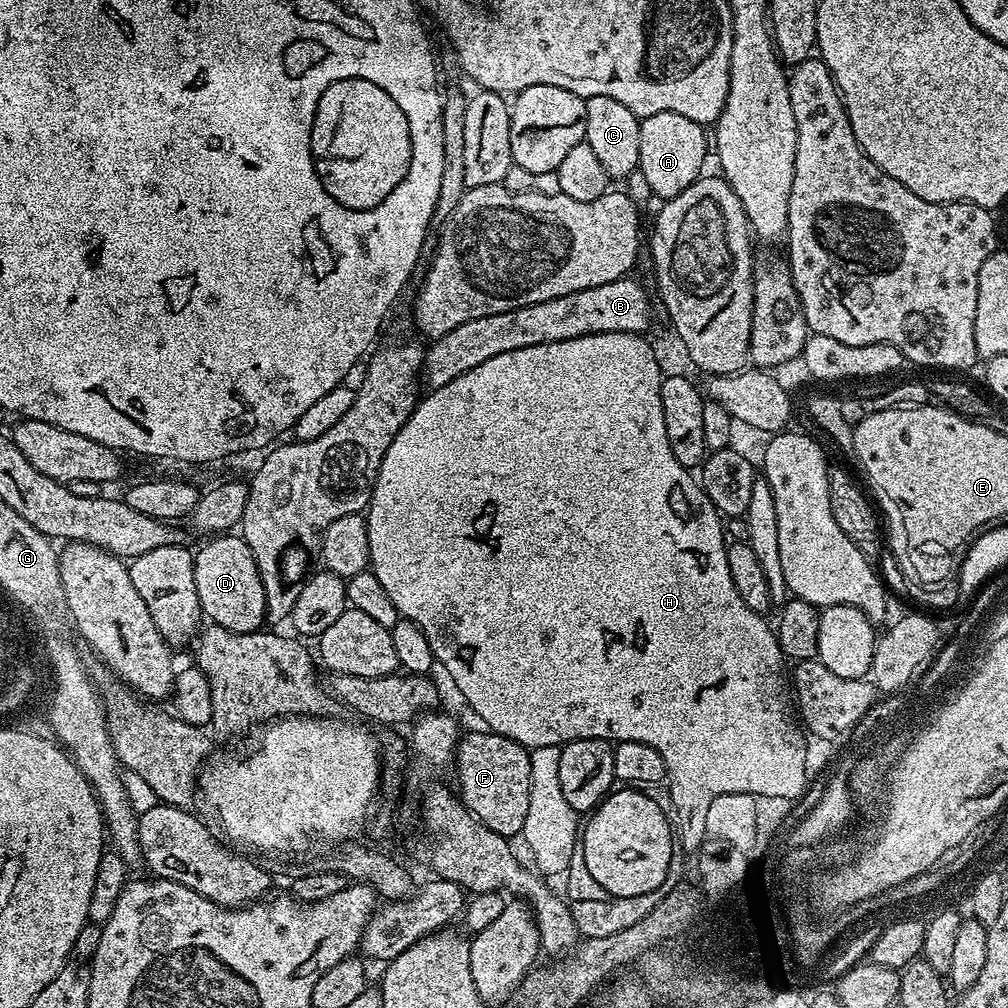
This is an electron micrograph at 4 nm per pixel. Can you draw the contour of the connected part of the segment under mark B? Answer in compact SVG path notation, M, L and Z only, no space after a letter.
M632 279L590 286L590 290L550 298L550 302L534 302L502 314L486 314L486 318L462 322L462 326L454 326L454 330L435 337L429 343L432 345L427 345L422 369L423 383L429 389L441 388L466 374L466 370L482 366L486 358L498 358L498 354L510 354L510 350L526 350L526 346L542 346L590 334L647 333L647 328L652 324L652 304L643 286Z

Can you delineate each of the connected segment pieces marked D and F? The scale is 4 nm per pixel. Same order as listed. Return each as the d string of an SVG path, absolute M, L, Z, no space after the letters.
M220 534L209 544L204 544L194 552L194 586L198 590L200 611L211 623L222 626L231 632L255 632L266 620L266 598L262 590L262 578L258 566L252 557L252 551L246 546L244 537L239 534Z
M465 731L460 737L454 761L456 776L460 779L458 795L465 808L483 824L490 826L494 834L519 837L530 805L529 749L496 732L479 731Z

